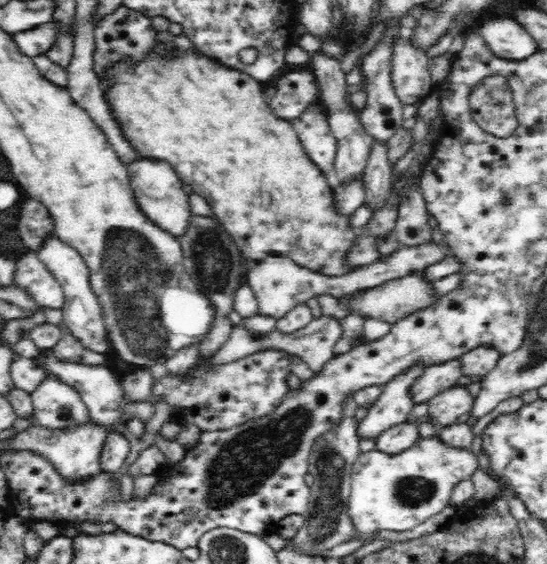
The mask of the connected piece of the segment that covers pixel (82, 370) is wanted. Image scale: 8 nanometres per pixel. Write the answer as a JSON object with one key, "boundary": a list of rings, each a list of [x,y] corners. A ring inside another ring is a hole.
{"boundary":[[[48,353],[46,364],[42,361],[40,363],[45,367],[45,370],[55,371],[65,383],[77,389],[86,405],[88,416],[90,416],[89,419],[107,426],[112,431],[114,429],[118,429],[118,431],[128,430],[128,398],[123,386],[118,382],[117,377],[115,377],[110,369],[81,364],[60,363],[51,356],[51,353]]]}

